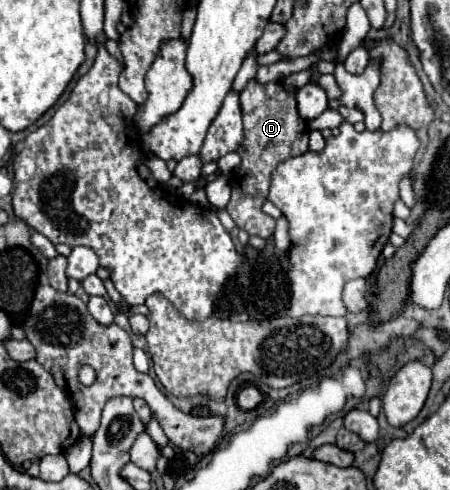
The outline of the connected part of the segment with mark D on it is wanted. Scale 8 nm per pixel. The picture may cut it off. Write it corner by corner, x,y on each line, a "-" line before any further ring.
250,81
246,89
240,93
240,107
244,119
244,141
240,145
242,163
236,171
238,183
234,183
232,199
226,211
234,219
234,223
244,229
248,235
258,235
268,239
274,233
276,221
262,211
262,205
268,197
272,171
288,157
296,157
308,151
308,123
300,119
296,109
296,97
284,91
282,83
266,83
260,85

